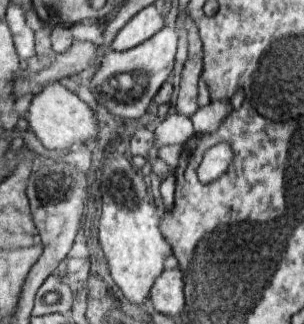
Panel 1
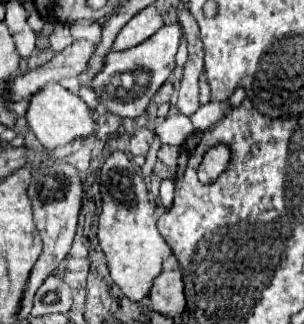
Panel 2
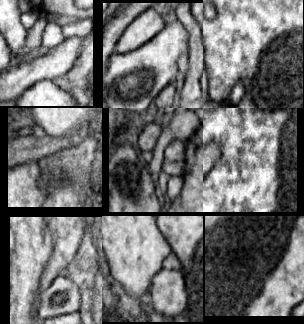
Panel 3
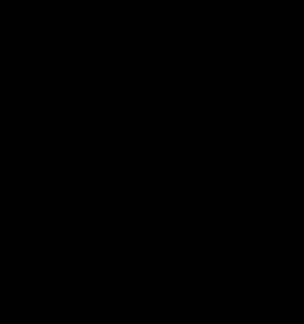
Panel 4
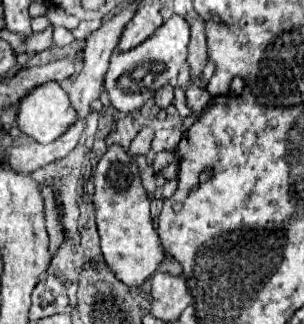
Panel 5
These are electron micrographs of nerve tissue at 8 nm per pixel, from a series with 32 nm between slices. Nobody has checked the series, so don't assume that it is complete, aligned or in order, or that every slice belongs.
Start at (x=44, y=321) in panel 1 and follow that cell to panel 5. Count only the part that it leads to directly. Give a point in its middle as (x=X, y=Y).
(x=61, y=321)

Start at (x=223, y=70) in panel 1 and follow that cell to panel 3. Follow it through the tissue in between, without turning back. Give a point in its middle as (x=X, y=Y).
(x=279, y=28)

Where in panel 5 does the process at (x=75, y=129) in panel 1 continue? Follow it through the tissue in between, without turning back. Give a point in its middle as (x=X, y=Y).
(x=46, y=113)

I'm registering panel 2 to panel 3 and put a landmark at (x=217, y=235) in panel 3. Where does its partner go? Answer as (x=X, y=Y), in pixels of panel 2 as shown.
(x=215, y=243)

